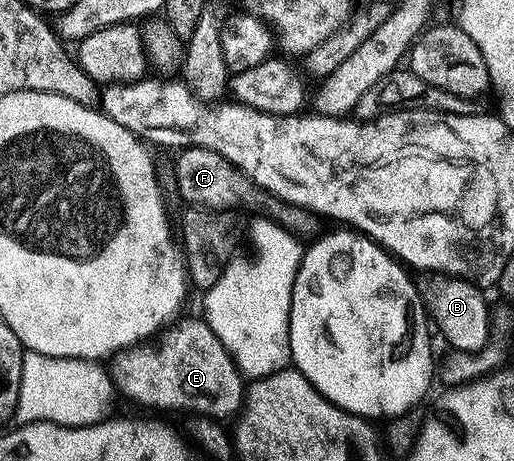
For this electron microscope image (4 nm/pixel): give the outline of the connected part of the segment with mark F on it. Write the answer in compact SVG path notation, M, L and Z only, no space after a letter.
M198 145L184 147L178 152L178 155L175 171L179 195L187 202L187 205L194 205L196 208L208 211L229 212L239 209L235 207L244 207L247 211L256 211L254 213L256 216L274 220L300 241L311 241L319 235L317 233L321 219L315 212L292 203L284 203L276 195L264 191L240 167L234 167L228 159L223 159L215 151L209 150L208 147Z

